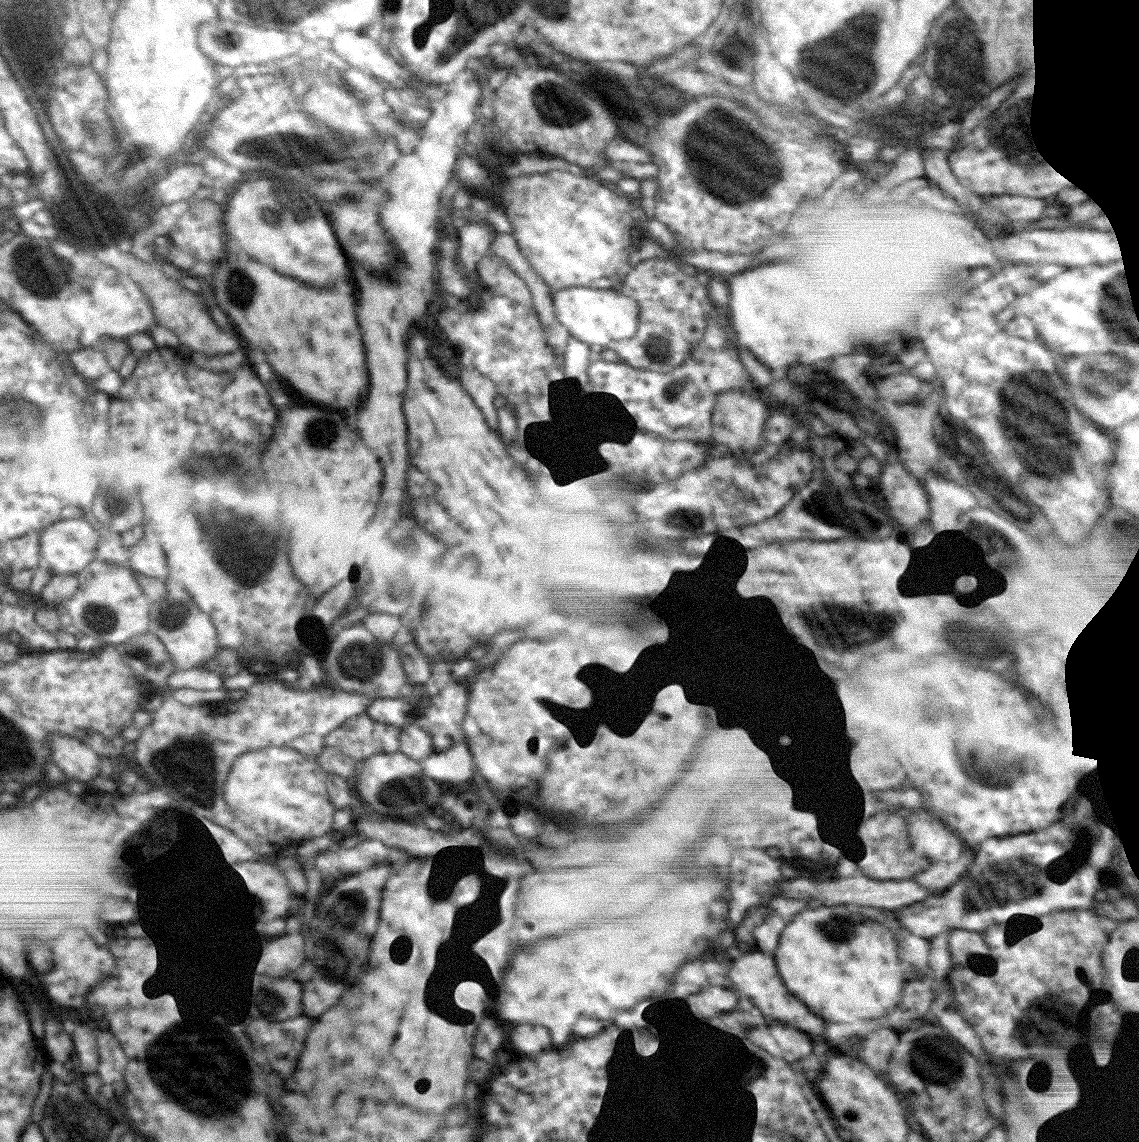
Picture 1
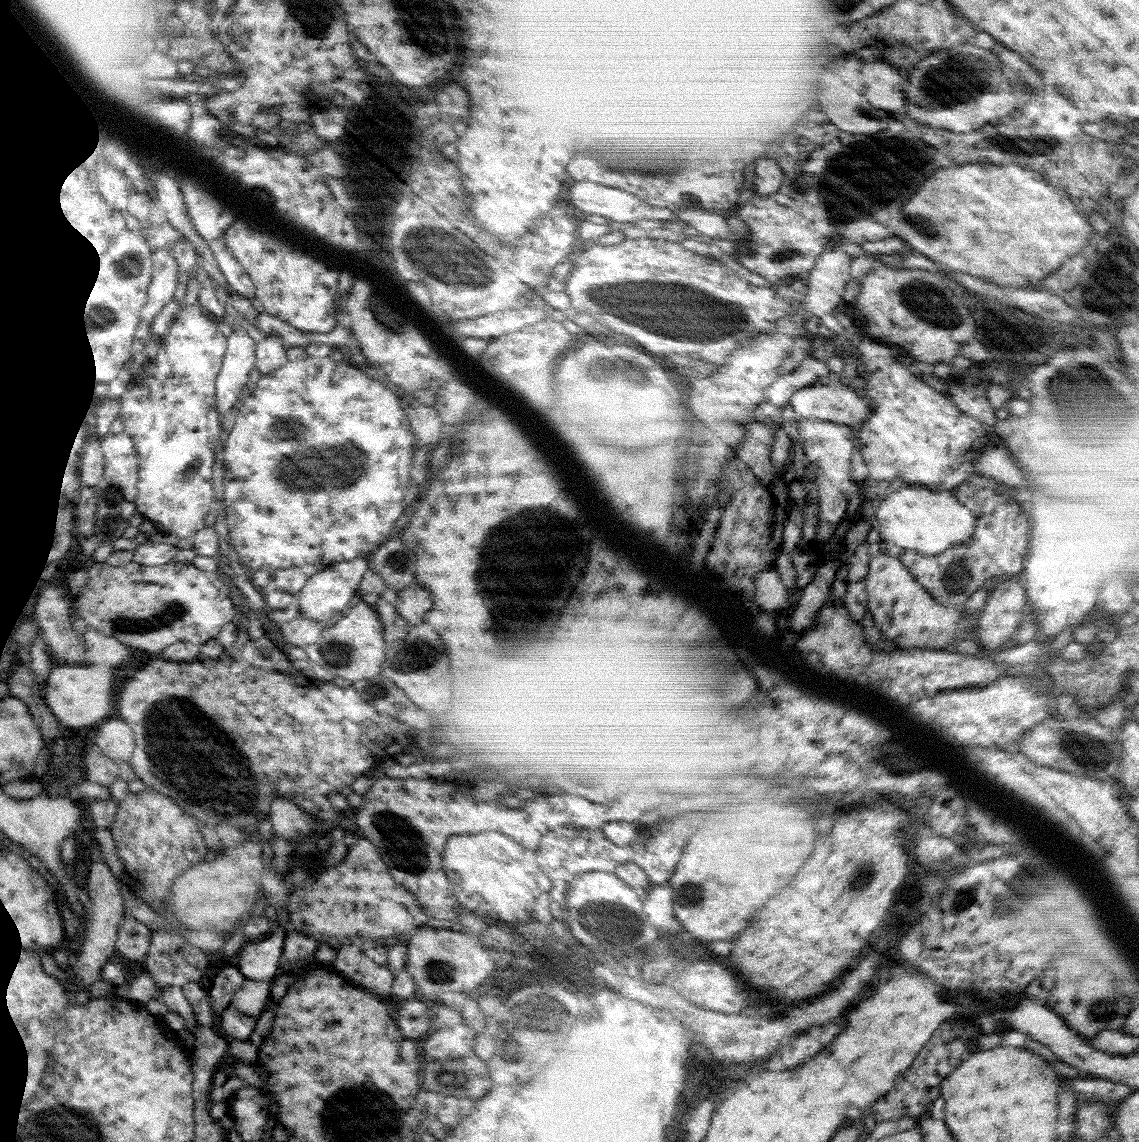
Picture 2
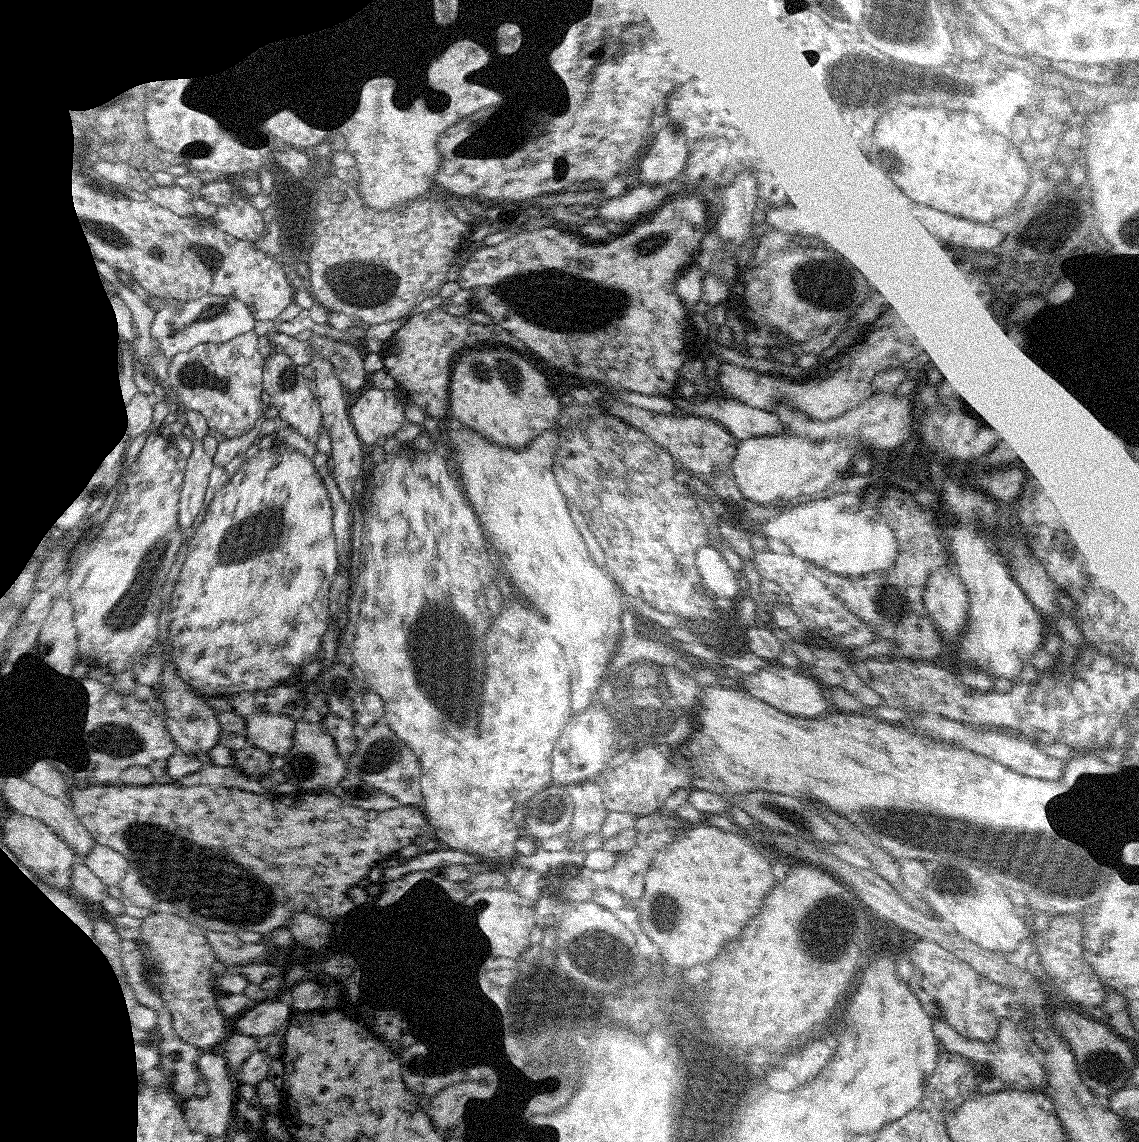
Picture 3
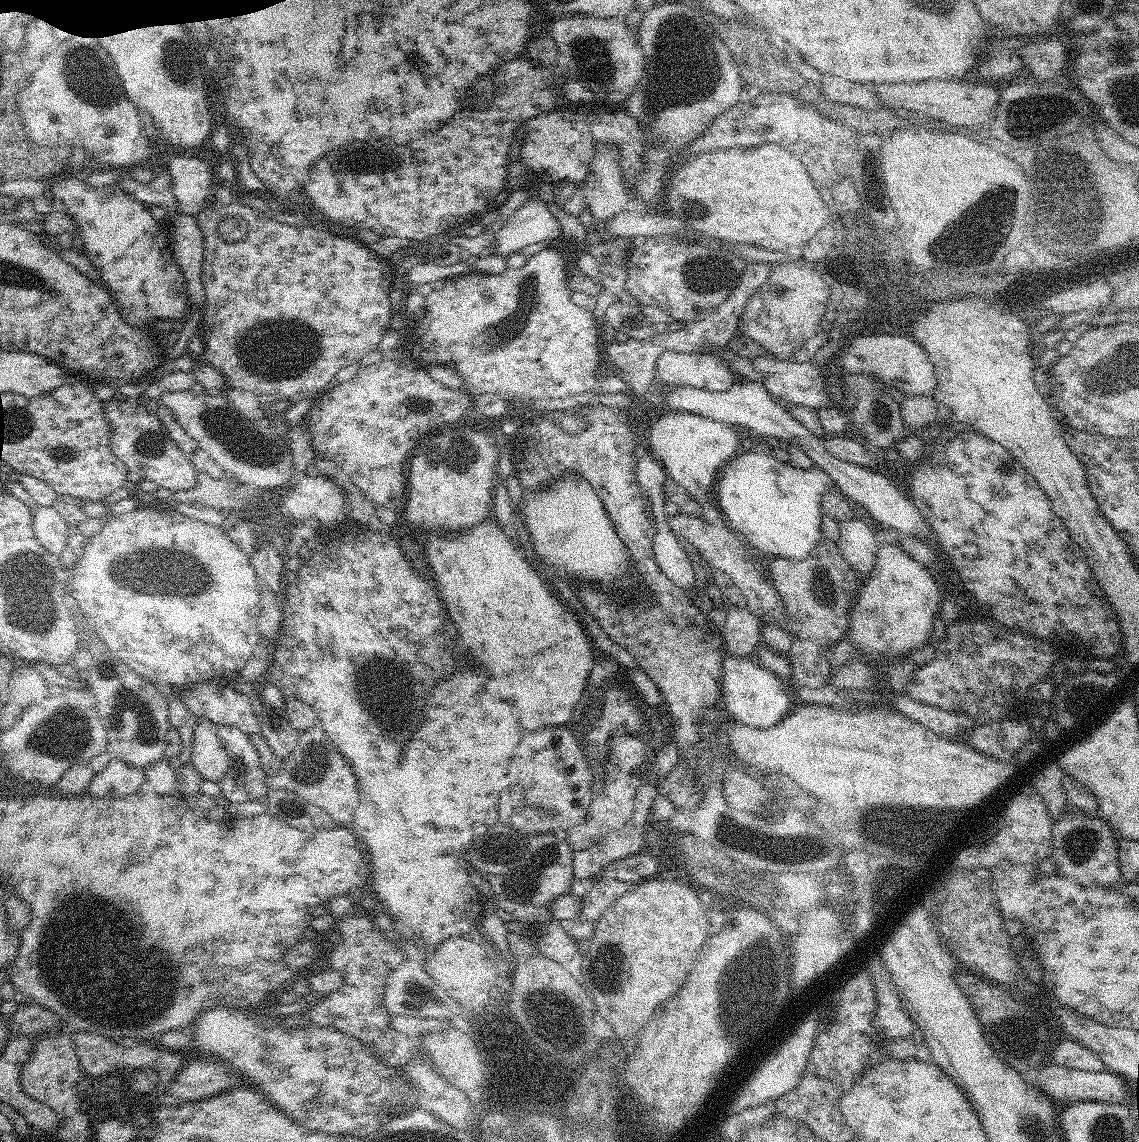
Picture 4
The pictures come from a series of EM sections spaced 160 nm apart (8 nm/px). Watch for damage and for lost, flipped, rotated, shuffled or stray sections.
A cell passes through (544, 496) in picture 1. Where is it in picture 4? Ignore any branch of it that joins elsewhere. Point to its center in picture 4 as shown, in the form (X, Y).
(756, 696)

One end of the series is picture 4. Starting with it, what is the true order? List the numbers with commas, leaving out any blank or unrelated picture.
4, 3, 2, 1

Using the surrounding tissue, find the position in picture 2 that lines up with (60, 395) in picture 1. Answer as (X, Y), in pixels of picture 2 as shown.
(391, 443)

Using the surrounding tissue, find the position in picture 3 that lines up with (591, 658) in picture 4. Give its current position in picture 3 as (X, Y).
(629, 637)

